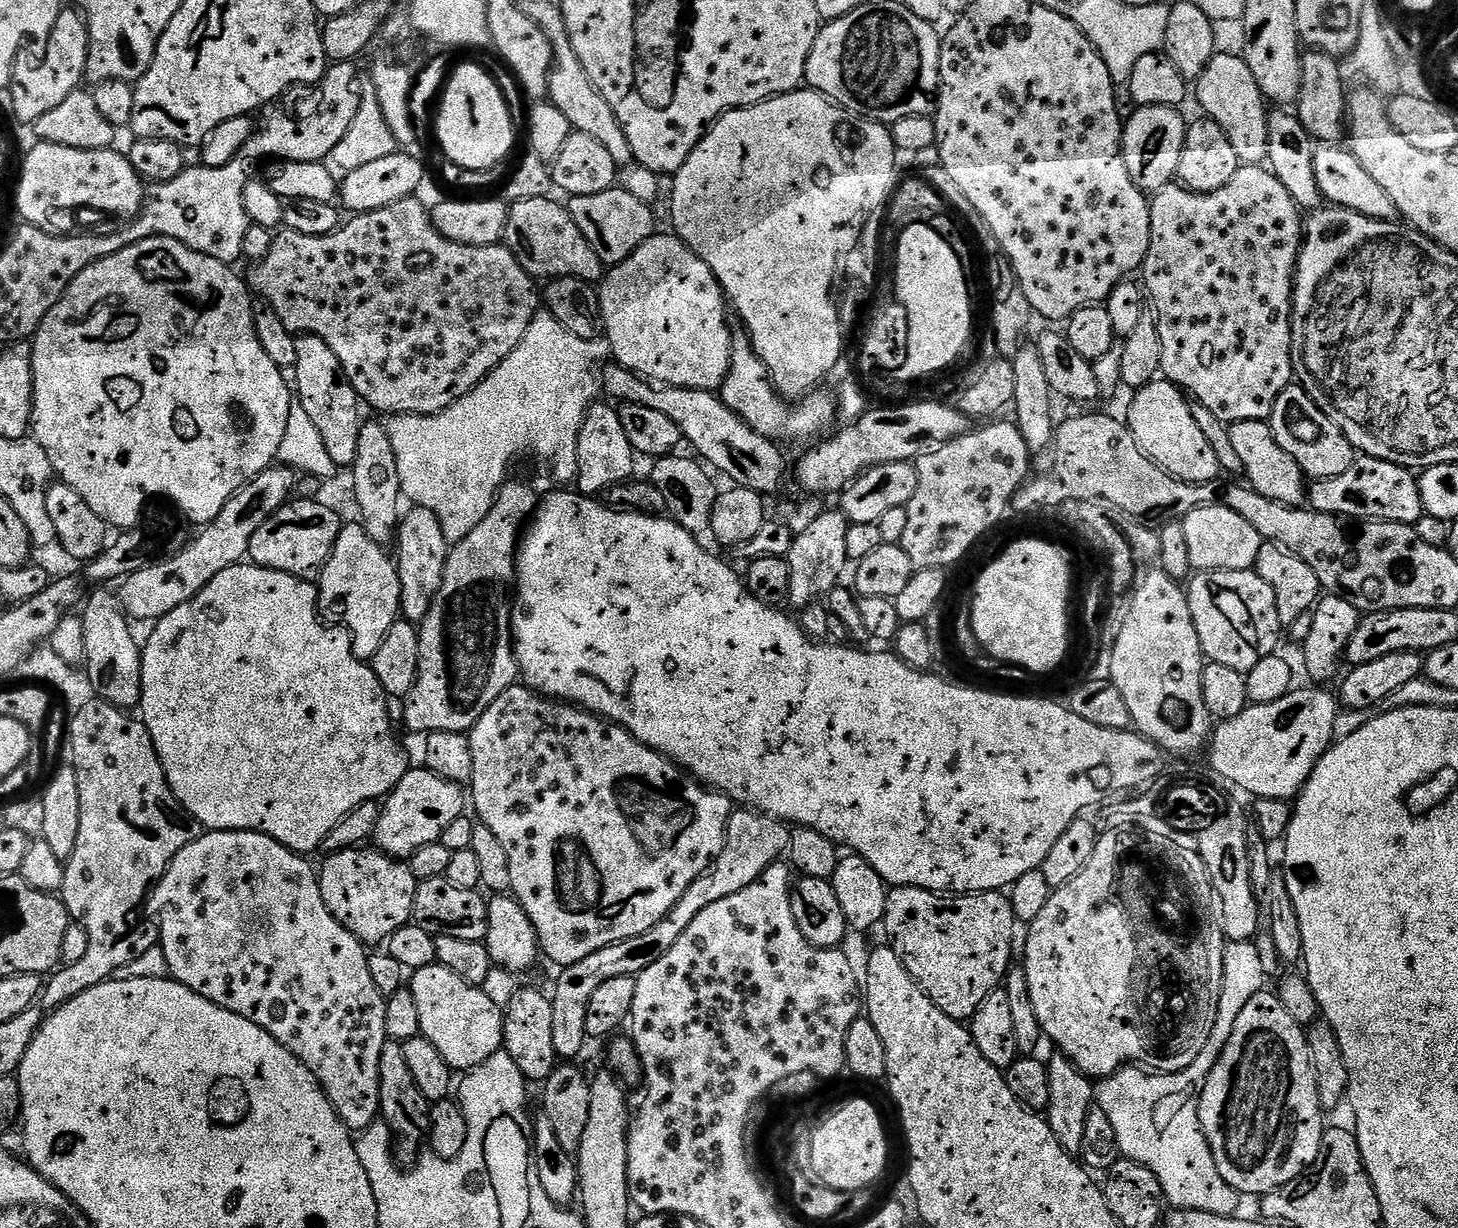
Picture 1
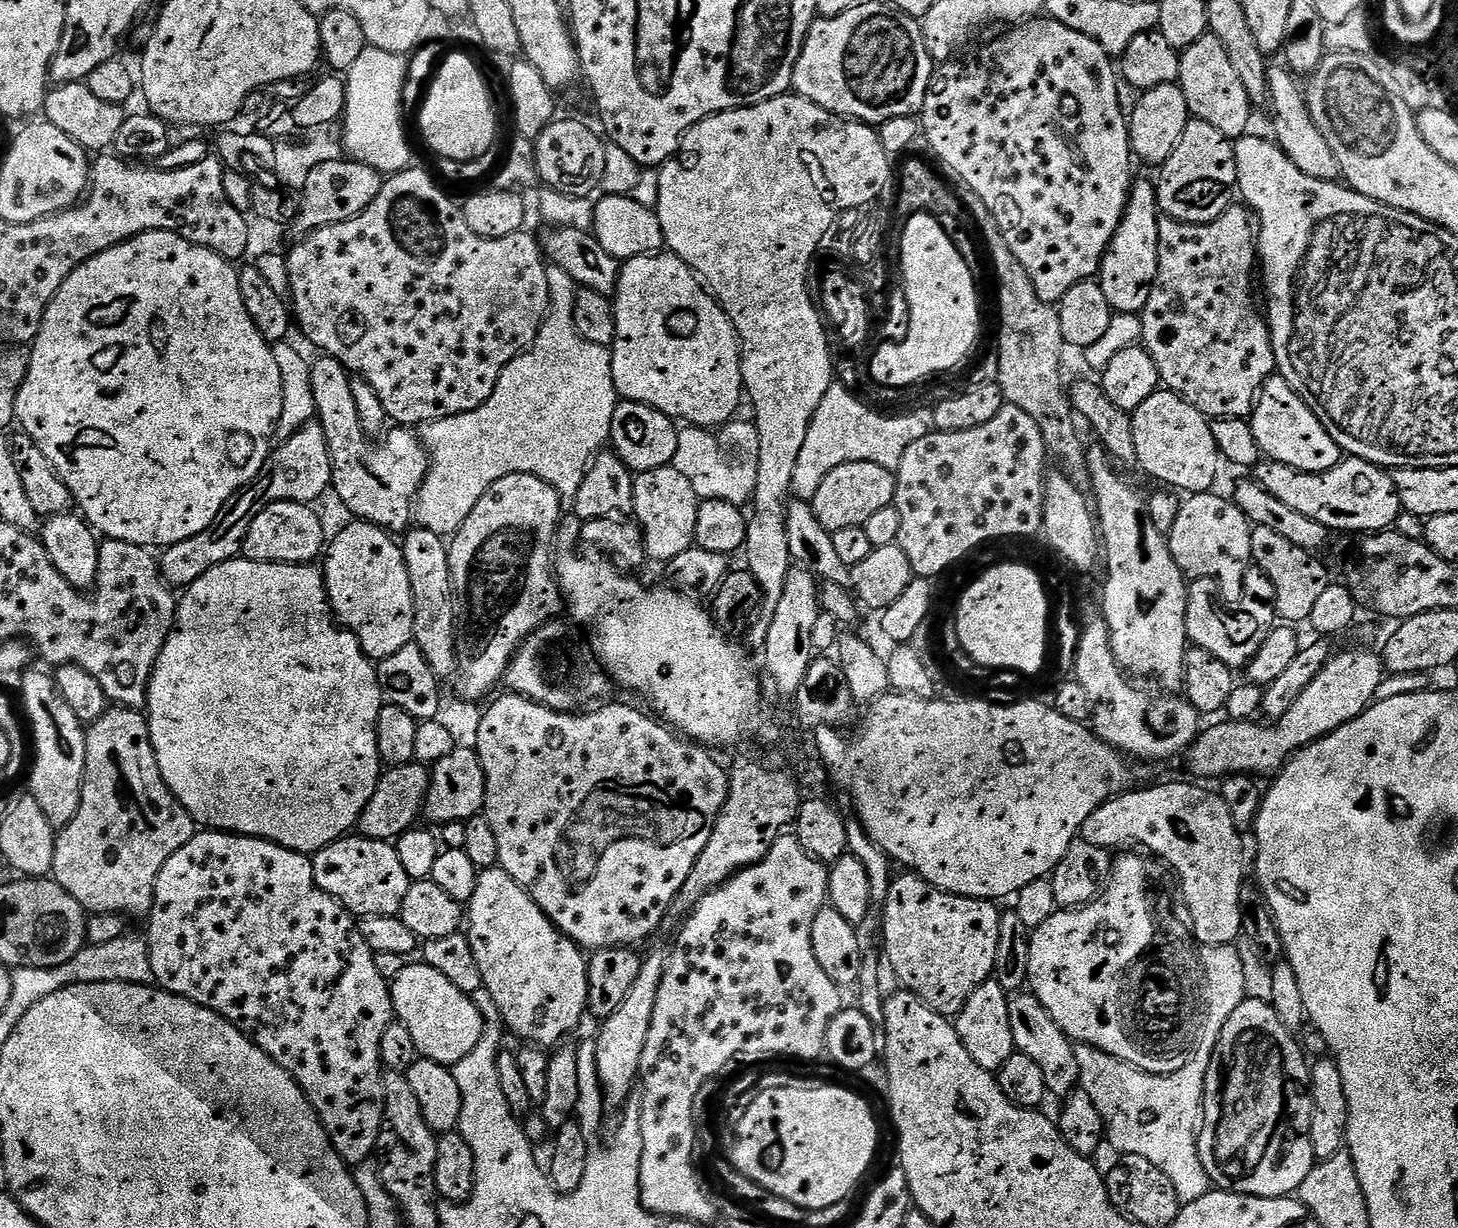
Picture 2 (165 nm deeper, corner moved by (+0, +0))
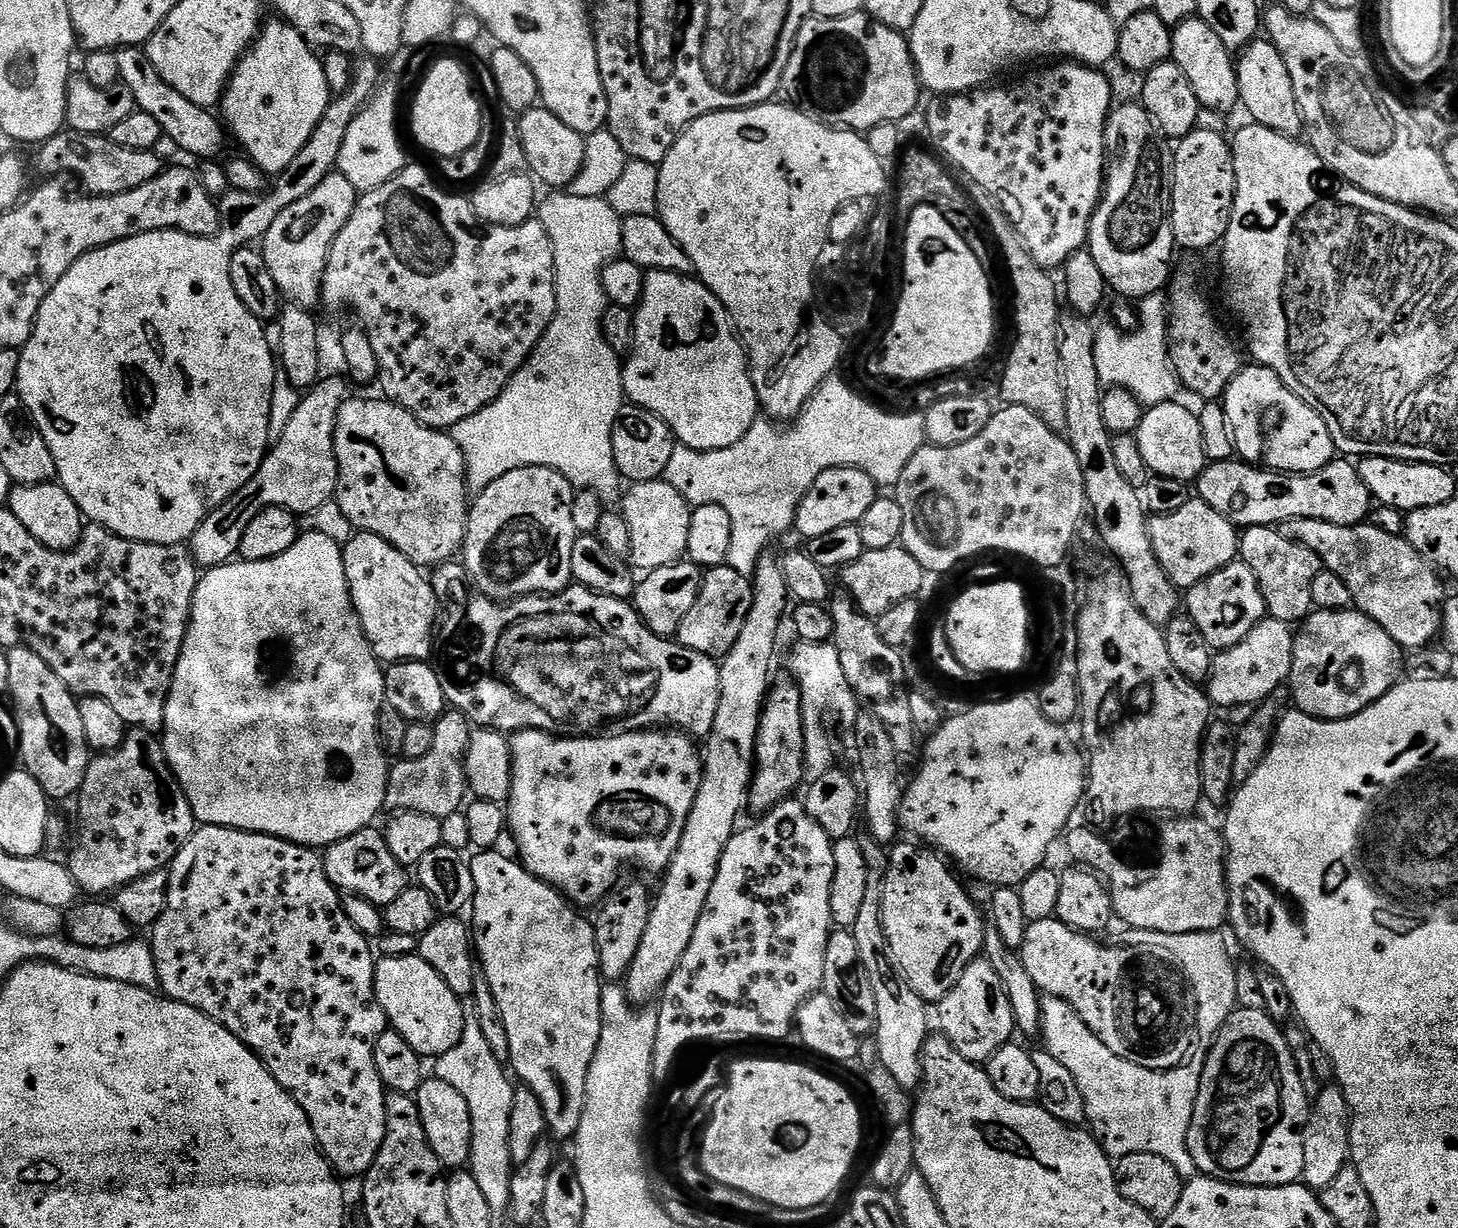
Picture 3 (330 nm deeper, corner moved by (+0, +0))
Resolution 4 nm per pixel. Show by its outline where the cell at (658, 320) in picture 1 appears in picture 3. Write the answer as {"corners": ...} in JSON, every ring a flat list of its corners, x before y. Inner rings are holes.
{"corners":[[648,272,644,277,644,290,640,303,634,309,636,321,634,322,634,338,632,339,632,351,627,353,626,359,622,364,624,374,624,394,625,397,635,407,645,408,647,412,652,412,666,426,670,426,672,435,685,448,692,448,695,452,709,452,710,450,722,450,734,446,750,430,750,426,758,418,761,411,760,399,756,397,756,387,752,381,752,370,748,366,748,354,744,350,744,345,732,326,732,320,728,312,718,302,718,298,712,293,705,284,701,284,699,279,682,272]]}

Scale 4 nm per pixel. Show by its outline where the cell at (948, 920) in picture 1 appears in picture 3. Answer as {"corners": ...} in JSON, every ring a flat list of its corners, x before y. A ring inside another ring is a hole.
{"corners":[[919,843,899,844,888,852,888,869,884,875,882,922,888,939,887,955,896,971,925,1002,939,1002,956,985,958,978,962,978,966,966,981,955,986,920,980,917,967,890,952,877,953,869,941,853]]}

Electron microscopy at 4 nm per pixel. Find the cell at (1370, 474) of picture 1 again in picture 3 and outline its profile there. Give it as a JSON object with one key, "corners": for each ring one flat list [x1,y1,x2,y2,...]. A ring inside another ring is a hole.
{"corners":[[1334,458,1322,470,1307,474,1274,472,1263,466,1237,462,1235,459,1218,460,1205,467,1198,487,1199,499,1214,506,1218,514,1222,514,1240,530,1263,524,1276,526,1294,518,1318,518,1322,522,1334,522,1338,526,1354,526,1365,523,1374,508,1372,495,1370,490,1366,490,1366,482,1362,482,1359,467,1348,458]]}

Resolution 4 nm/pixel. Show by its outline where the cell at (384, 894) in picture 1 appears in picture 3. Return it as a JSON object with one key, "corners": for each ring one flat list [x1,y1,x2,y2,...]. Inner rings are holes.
{"corners":[[369,826,358,834,350,834,337,844,329,844,323,853,324,869,330,882,341,893,366,898,371,904,385,905,394,902,410,886,409,869,390,854,390,846,384,840,383,831]]}

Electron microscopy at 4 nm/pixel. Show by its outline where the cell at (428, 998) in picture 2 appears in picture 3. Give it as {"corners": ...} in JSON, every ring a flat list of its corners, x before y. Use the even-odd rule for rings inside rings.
{"corners":[[418,954,410,956,385,956,377,959,376,962,376,997,382,1006,382,1010,388,1016,389,1025,398,1034,402,1034,402,1038,406,1038,406,1042,410,1042,410,1046,414,1046,414,1050,421,1058,439,1058,442,1054,446,1054,446,1050,454,1050,454,1046,458,1046,458,1042,462,1038,462,1030,464,1029,464,1009,461,997,454,994,454,990,450,990,450,986,446,986,446,982,442,982,441,976,434,970,434,966,430,966]]}

